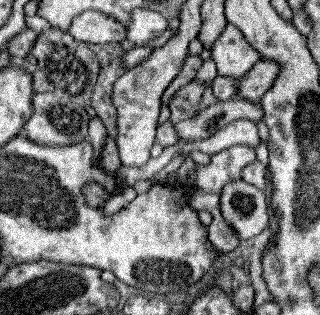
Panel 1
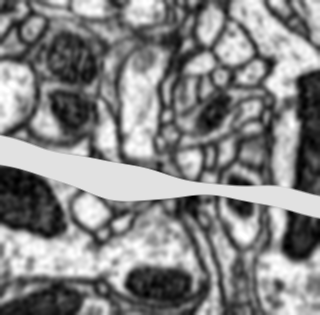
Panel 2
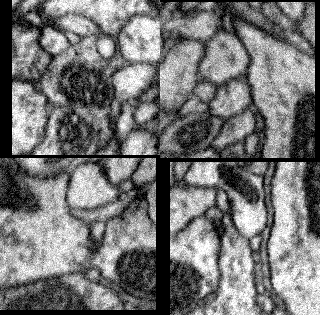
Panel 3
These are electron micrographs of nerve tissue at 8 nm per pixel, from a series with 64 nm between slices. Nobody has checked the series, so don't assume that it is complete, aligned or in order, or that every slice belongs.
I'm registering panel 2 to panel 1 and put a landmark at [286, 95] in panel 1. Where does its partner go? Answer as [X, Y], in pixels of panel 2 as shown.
[290, 78]

